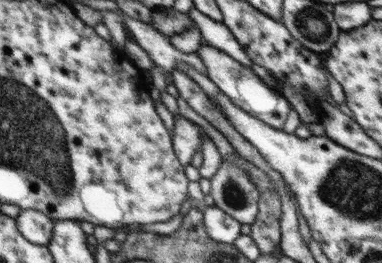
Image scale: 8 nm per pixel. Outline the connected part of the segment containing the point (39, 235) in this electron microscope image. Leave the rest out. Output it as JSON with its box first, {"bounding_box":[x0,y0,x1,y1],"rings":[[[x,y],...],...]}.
{"bounding_box":[16,209,53,247],"rings":[[[22,209],[16,220],[21,233],[30,242],[48,247],[53,237],[53,218],[38,209]]]}

